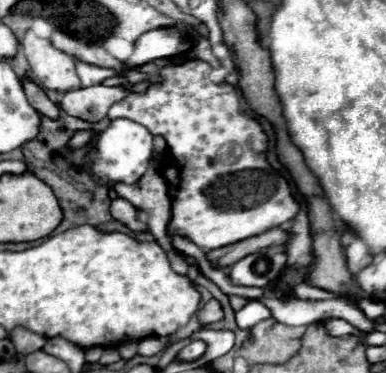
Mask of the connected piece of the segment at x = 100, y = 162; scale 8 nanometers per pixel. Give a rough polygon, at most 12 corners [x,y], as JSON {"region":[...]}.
{"region":[[119,118],[91,152],[101,184],[135,184],[153,156],[151,132]]}

